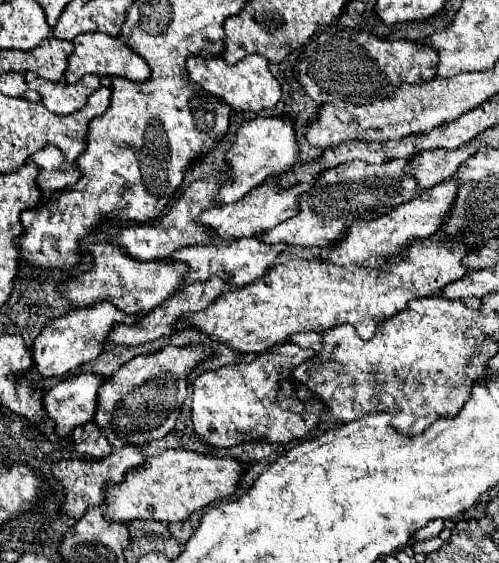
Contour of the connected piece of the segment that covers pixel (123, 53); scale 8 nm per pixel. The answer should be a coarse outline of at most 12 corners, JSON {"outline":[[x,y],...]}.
{"outline":[[101,32],[73,40],[65,82],[83,74],[145,82],[147,62]]}

